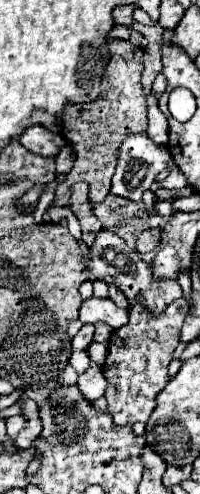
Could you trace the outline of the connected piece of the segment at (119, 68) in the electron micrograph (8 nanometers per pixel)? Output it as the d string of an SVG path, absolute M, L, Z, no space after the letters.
M109 38L108 48L112 58L104 70L102 78L102 94L96 102L88 106L68 106L64 112L62 134L68 138L68 144L76 150L74 168L66 174L64 182L58 184L52 206L70 206L70 194L74 182L86 182L90 188L88 202L94 208L100 204L110 192L110 180L116 170L118 148L130 136L144 132L148 128L148 104L142 92L140 76L142 76L142 56L144 50L134 48L130 41Z

